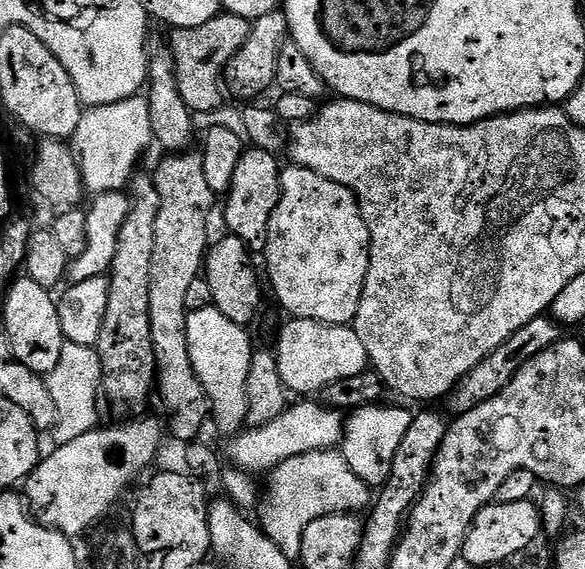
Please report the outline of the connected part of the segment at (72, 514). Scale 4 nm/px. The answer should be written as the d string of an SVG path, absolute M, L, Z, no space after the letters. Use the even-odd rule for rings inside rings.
M135 419L116 427L100 425L42 456L25 480L25 503L35 522L62 535L83 535L119 498L123 490L150 465L165 437L164 424Z

